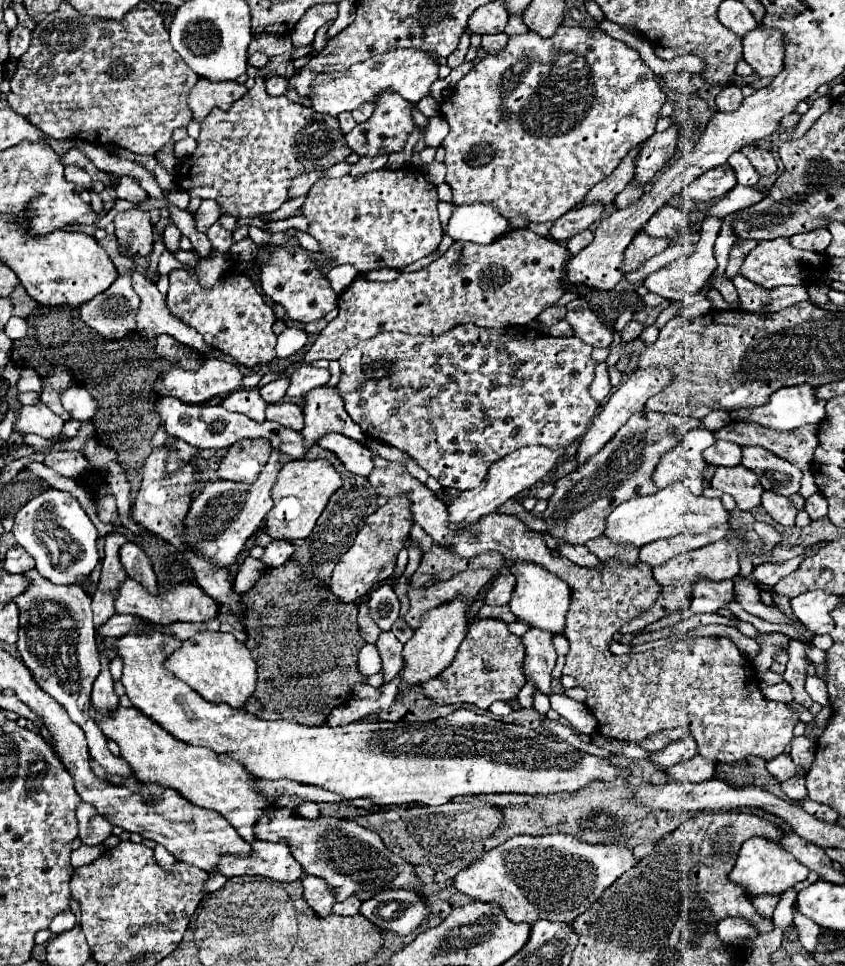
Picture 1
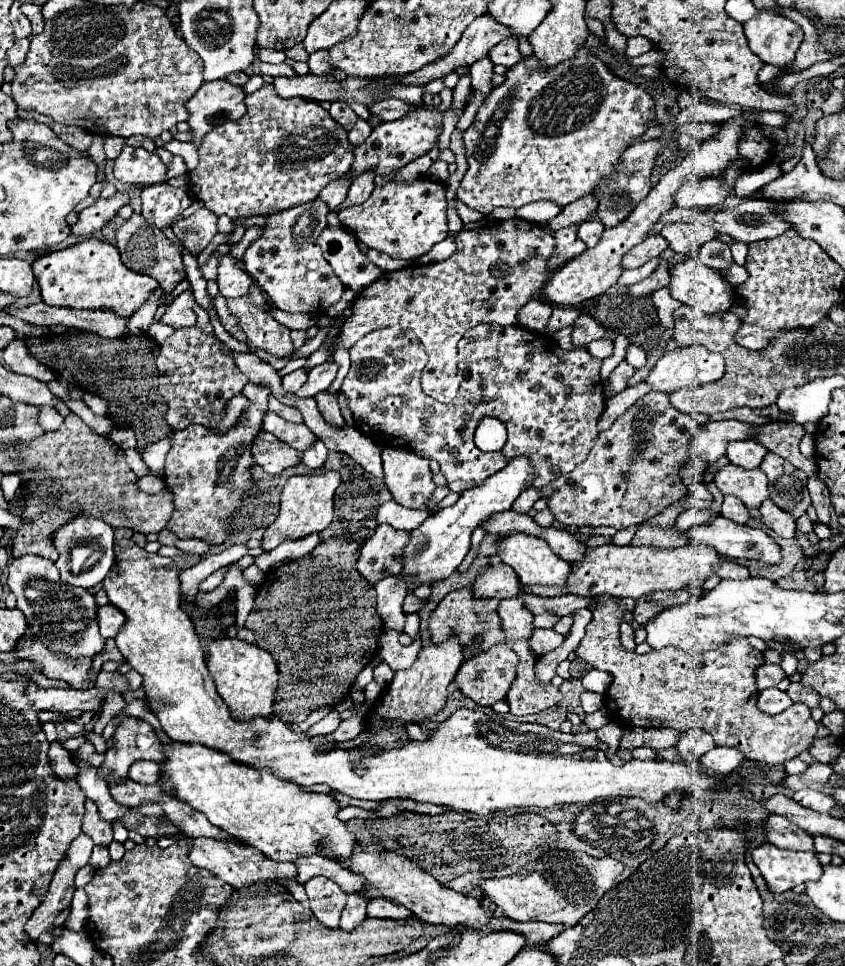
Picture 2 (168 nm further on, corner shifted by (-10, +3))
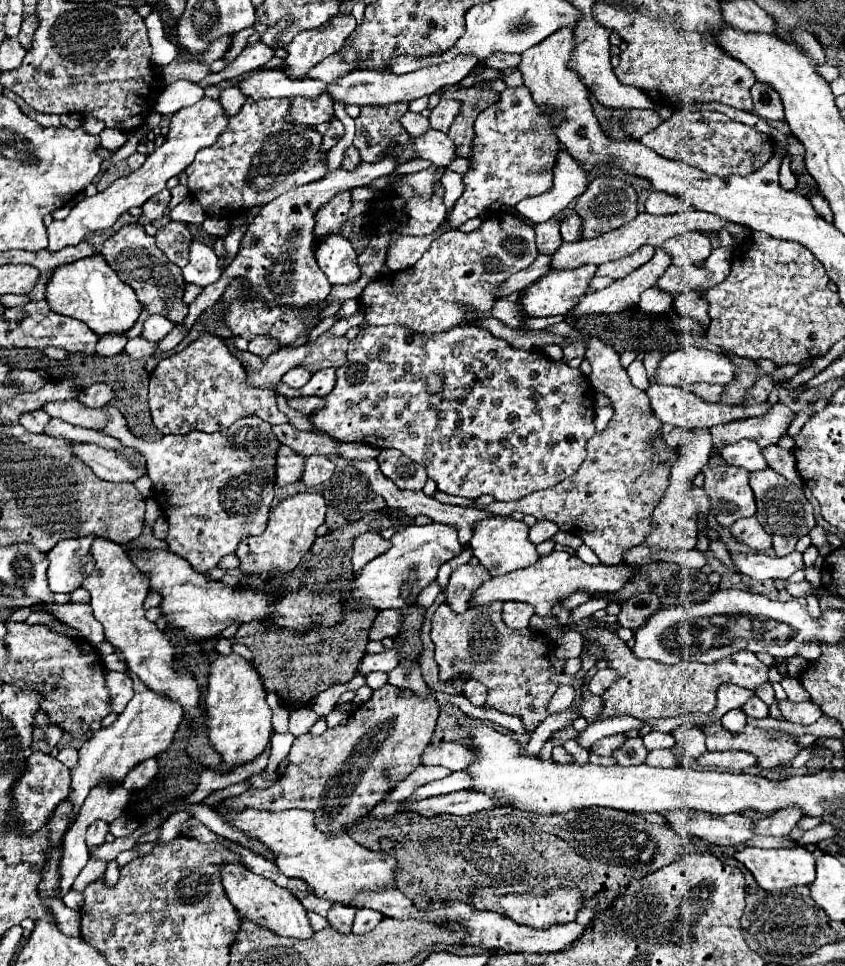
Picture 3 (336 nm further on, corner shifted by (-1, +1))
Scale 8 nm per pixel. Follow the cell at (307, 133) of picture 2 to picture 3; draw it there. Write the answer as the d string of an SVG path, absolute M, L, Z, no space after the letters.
M247 98L241 112L229 120L217 142L195 156L193 164L185 170L187 186L205 214L231 218L235 210L265 206L277 196L325 176L325 156L319 154L321 134L291 122L287 118L289 106L287 98Z

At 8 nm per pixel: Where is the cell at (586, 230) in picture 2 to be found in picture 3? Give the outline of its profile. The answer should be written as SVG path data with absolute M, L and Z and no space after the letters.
M567 216L561 222L561 238L563 242L575 242L581 238L581 218L579 216Z

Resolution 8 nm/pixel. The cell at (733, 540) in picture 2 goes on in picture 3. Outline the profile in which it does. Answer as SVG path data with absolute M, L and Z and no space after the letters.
M793 552L789 556L765 556L765 554L735 554L733 556L735 566L757 580L787 580L793 572L803 568L803 554Z

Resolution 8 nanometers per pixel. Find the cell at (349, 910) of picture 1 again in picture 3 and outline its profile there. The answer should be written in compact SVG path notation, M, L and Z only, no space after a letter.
M331 906L327 920L331 924L331 928L335 928L341 934L351 934L351 924L355 918L355 910L353 906Z

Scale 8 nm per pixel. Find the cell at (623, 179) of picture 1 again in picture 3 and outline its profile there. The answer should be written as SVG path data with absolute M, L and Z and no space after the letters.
M555 218L537 224L535 234L537 234L537 252L539 254L553 254L563 244L561 234L559 234L559 220L555 220Z

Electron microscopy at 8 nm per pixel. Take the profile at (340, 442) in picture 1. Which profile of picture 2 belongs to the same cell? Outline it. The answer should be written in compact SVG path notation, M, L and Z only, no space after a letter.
M320 392L314 396L316 402L318 402L318 410L322 414L322 418L332 424L334 428L344 428L344 418L340 414L340 408L338 408L338 402L336 402L336 396L334 394L328 394L328 392Z

